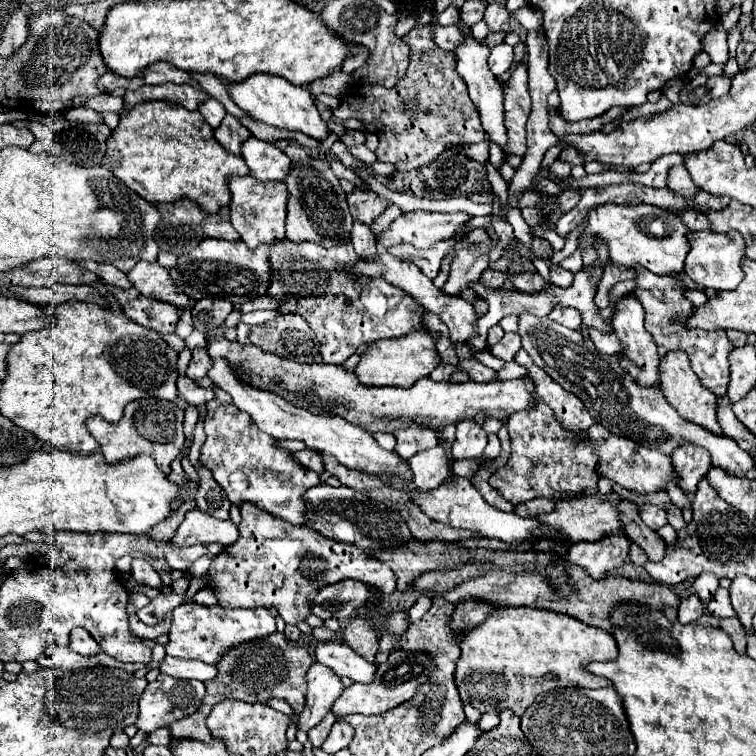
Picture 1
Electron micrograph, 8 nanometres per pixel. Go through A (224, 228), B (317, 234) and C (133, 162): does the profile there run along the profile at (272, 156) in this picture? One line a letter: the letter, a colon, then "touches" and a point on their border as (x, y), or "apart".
A: apart
B: touches (288, 172)
C: touches (245, 163)

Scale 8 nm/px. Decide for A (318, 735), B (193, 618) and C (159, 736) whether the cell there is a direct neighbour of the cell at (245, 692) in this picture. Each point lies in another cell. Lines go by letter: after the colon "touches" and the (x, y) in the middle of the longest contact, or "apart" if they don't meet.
A: apart
B: touches (243, 643)
C: touches (170, 733)

